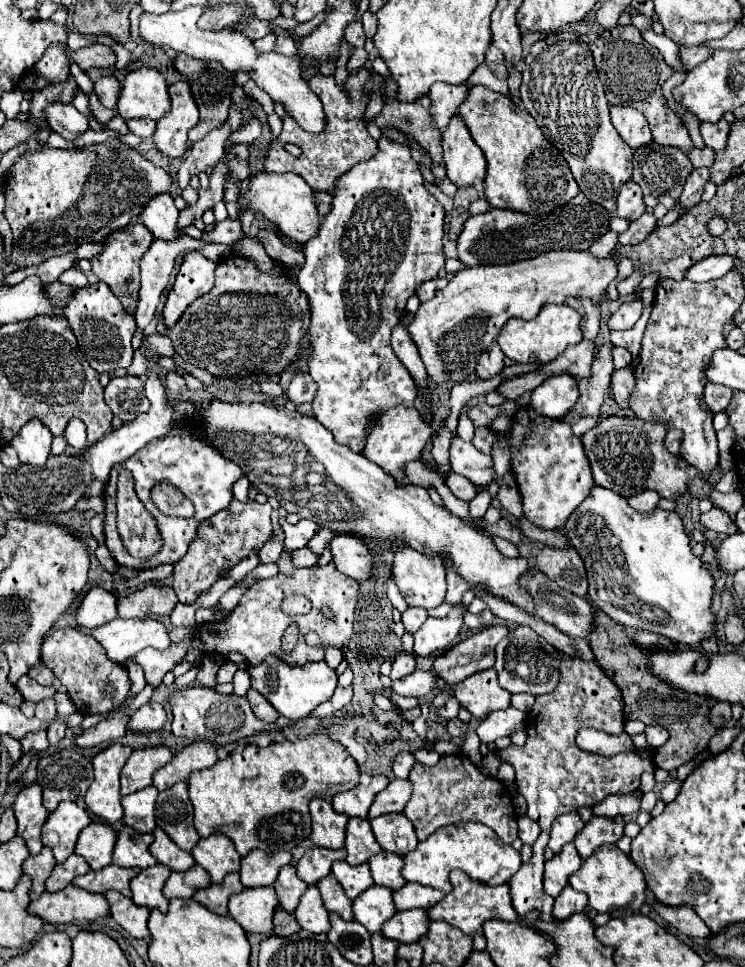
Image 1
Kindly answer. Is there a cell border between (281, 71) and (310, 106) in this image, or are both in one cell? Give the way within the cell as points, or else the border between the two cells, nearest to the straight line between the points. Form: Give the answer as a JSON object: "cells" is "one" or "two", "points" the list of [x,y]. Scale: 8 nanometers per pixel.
{"cells":"one","points":[[295,90]]}

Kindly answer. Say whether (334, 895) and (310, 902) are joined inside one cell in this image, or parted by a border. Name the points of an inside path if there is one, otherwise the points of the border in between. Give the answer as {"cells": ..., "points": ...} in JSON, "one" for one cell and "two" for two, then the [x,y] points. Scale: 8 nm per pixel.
{"cells":"two","points":[[315,885],[316,888],[318,888],[318,890],[320,891],[320,896],[322,897],[324,906],[326,907],[326,910],[329,913]]}

